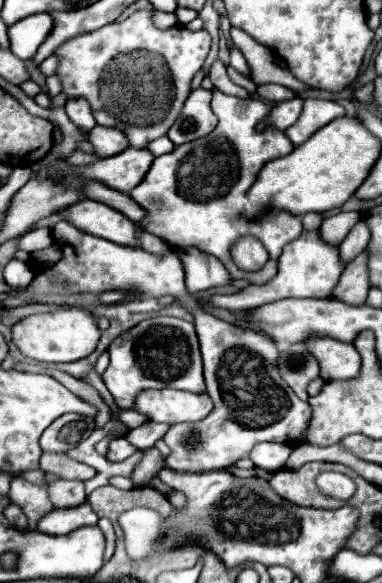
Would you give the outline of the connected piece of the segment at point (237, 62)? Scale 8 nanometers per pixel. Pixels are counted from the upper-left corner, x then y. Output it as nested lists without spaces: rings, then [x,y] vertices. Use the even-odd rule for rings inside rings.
[[[230,48],[230,66],[232,68],[236,68],[238,72],[242,72],[242,74],[250,74],[250,70],[248,70],[248,64],[244,62],[244,56],[242,56],[242,52],[240,50],[236,50],[236,48]]]

